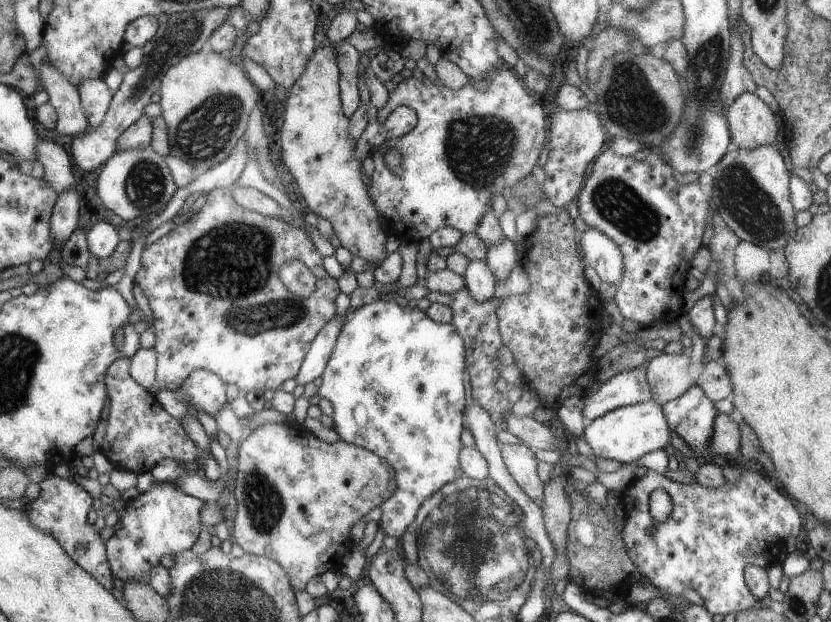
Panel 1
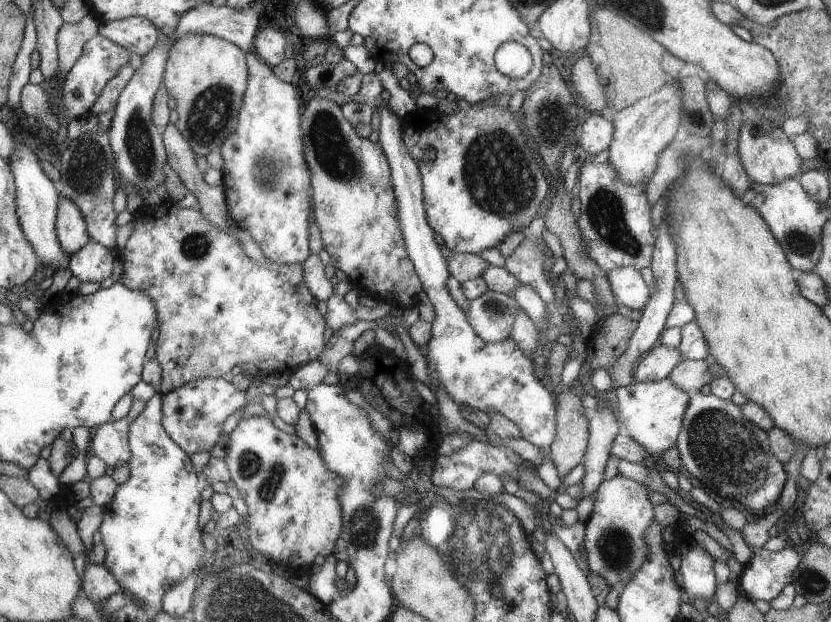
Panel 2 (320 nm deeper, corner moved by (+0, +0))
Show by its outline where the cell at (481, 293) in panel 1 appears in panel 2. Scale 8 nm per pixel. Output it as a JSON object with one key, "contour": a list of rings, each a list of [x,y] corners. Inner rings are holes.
{"contour":[[[485,291],[480,297],[471,299],[466,311],[466,319],[484,341],[488,343],[499,342],[500,340],[510,338],[510,330],[514,321],[516,307],[518,304],[513,296],[496,293],[493,291]]]}

